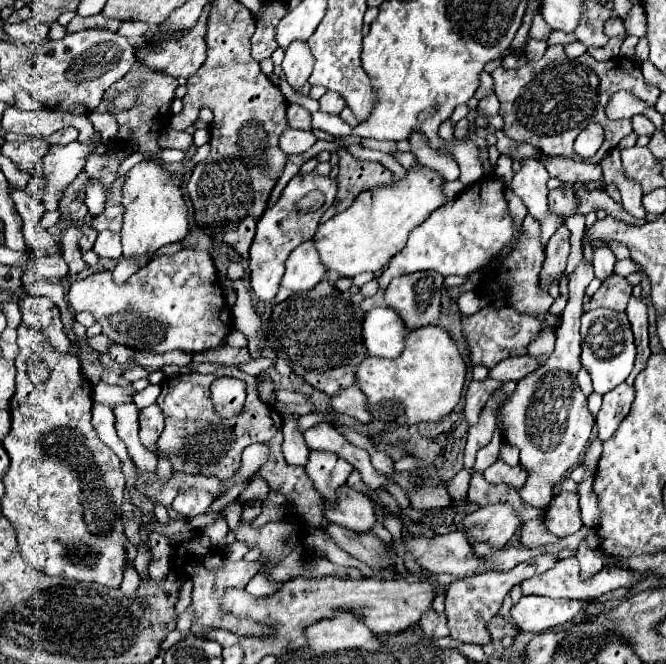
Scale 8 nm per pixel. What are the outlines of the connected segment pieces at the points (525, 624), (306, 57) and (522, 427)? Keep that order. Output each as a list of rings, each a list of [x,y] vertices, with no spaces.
[[[539,595],[521,597],[517,605],[511,607],[511,619],[521,631],[541,633],[557,625],[573,621],[573,617],[583,609],[583,599],[551,599]]]
[[[295,41],[295,45],[291,45],[285,51],[285,59],[283,59],[281,67],[283,67],[283,73],[287,77],[287,83],[295,91],[299,91],[307,83],[307,79],[309,79],[309,75],[313,71],[313,61],[311,61],[309,45]]]
[[[581,259],[573,273],[569,273],[569,301],[563,309],[563,325],[555,331],[555,351],[549,361],[527,375],[523,381],[517,383],[515,393],[501,409],[501,433],[507,443],[517,445],[521,451],[521,463],[531,469],[531,477],[527,485],[519,491],[521,499],[533,507],[547,509],[553,499],[553,487],[561,483],[563,475],[575,467],[585,453],[591,429],[595,425],[595,417],[589,413],[587,395],[579,389],[577,373],[581,369],[579,353],[581,353],[581,315],[583,297],[587,285],[595,279],[593,267]]]

